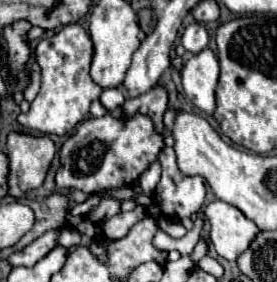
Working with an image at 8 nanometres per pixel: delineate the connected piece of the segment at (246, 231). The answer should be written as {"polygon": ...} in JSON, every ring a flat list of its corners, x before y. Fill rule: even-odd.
{"polygon":[[215,201,205,211,211,223,211,243,223,259,235,261,259,235,259,227,233,205]]}

